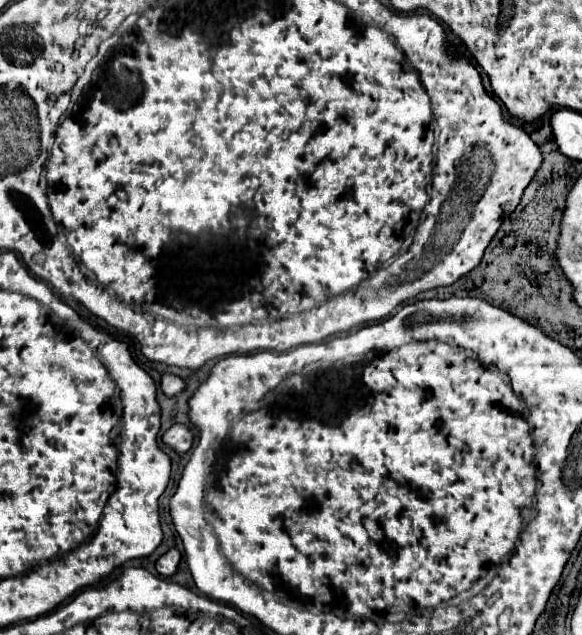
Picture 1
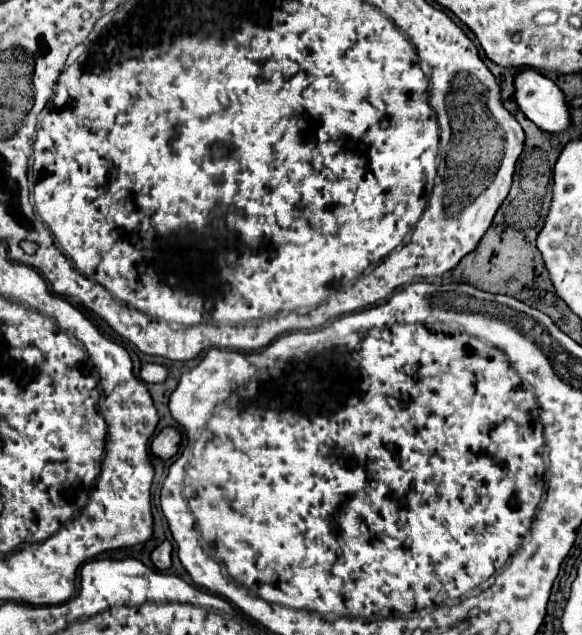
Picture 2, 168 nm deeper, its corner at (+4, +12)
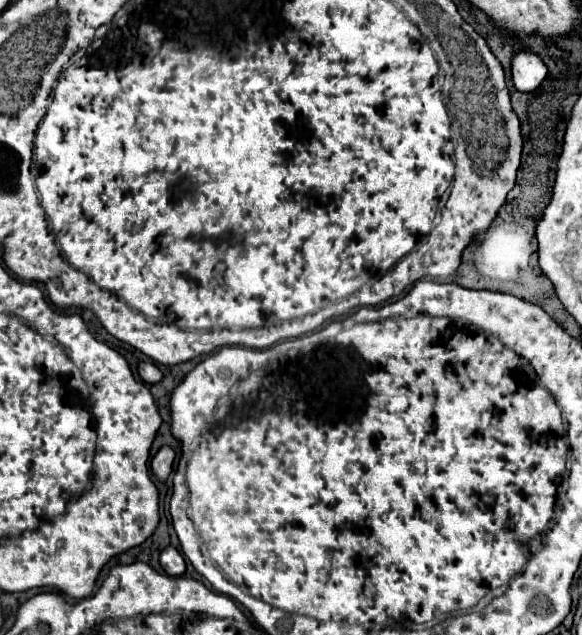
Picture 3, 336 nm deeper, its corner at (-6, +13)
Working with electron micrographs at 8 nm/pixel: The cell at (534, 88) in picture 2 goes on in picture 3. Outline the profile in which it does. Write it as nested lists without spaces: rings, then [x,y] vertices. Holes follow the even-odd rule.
[[[519,52],[511,64],[513,64],[511,68],[513,84],[519,92],[525,92],[525,94],[537,92],[549,76],[549,70],[541,62],[541,58],[529,52]]]

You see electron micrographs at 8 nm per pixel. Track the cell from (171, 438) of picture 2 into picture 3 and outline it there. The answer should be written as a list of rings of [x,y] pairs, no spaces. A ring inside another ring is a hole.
[[[161,446],[161,450],[153,456],[151,460],[151,468],[153,468],[153,474],[159,478],[159,480],[167,480],[167,476],[171,474],[173,470],[173,460],[175,460],[175,450],[171,446]]]

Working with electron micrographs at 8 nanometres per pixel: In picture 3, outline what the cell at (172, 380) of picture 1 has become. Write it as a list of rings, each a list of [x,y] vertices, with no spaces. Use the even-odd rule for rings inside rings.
[[[141,362],[139,364],[139,376],[145,384],[155,384],[163,380],[163,372],[153,362]]]

